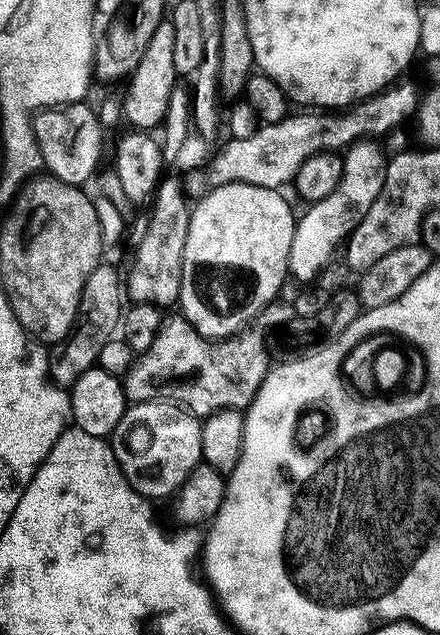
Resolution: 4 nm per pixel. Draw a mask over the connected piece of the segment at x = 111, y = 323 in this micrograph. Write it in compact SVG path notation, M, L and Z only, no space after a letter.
M107 263L97 265L90 279L86 279L71 333L51 346L48 354L48 375L53 383L61 387L71 387L78 379L82 379L82 375L86 375L86 371L94 368L98 351L102 351L102 347L113 340L121 324L124 301L126 302L126 289L122 284L122 273L120 277L119 271Z

